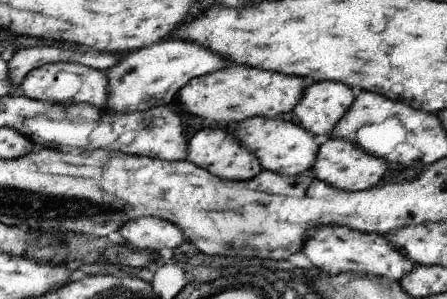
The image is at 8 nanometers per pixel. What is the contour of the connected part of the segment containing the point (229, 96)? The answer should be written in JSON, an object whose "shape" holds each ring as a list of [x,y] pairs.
{"shape":[[[229,65],[189,81],[185,87],[177,91],[175,97],[187,115],[201,117],[205,125],[213,123],[213,125],[225,127],[229,123],[239,123],[251,117],[277,119],[277,115],[291,113],[293,107],[297,107],[297,103],[303,97],[301,89],[303,89],[303,83],[297,77],[249,69],[243,65]]]}

